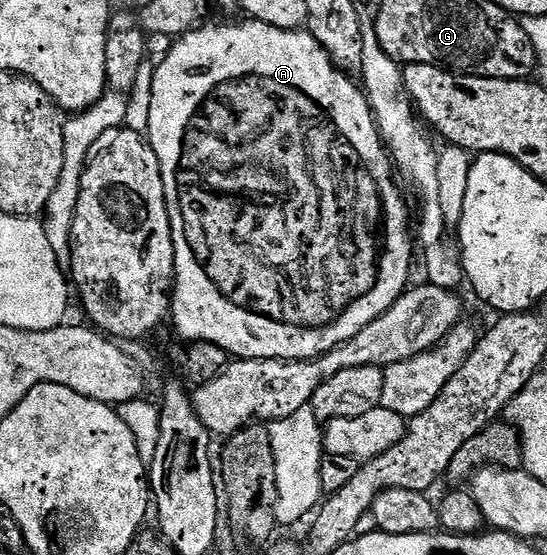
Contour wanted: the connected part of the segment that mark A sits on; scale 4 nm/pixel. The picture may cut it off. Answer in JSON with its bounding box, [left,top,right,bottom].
[147,20,415,362]

